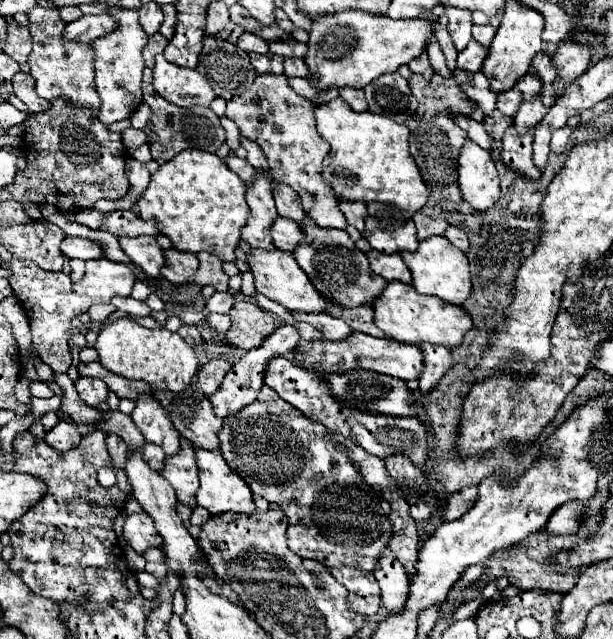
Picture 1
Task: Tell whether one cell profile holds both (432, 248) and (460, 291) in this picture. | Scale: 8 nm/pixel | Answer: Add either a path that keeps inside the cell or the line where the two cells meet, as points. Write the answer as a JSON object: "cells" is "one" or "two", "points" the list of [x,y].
{"cells":"one","points":[[445,269]]}

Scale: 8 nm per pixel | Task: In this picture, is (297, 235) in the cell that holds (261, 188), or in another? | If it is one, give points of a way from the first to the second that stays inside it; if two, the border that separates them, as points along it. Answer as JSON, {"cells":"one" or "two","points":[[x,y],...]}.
{"cells":"two","points":[[276,249],[274,241],[272,241],[271,226],[272,223],[279,216]]}

